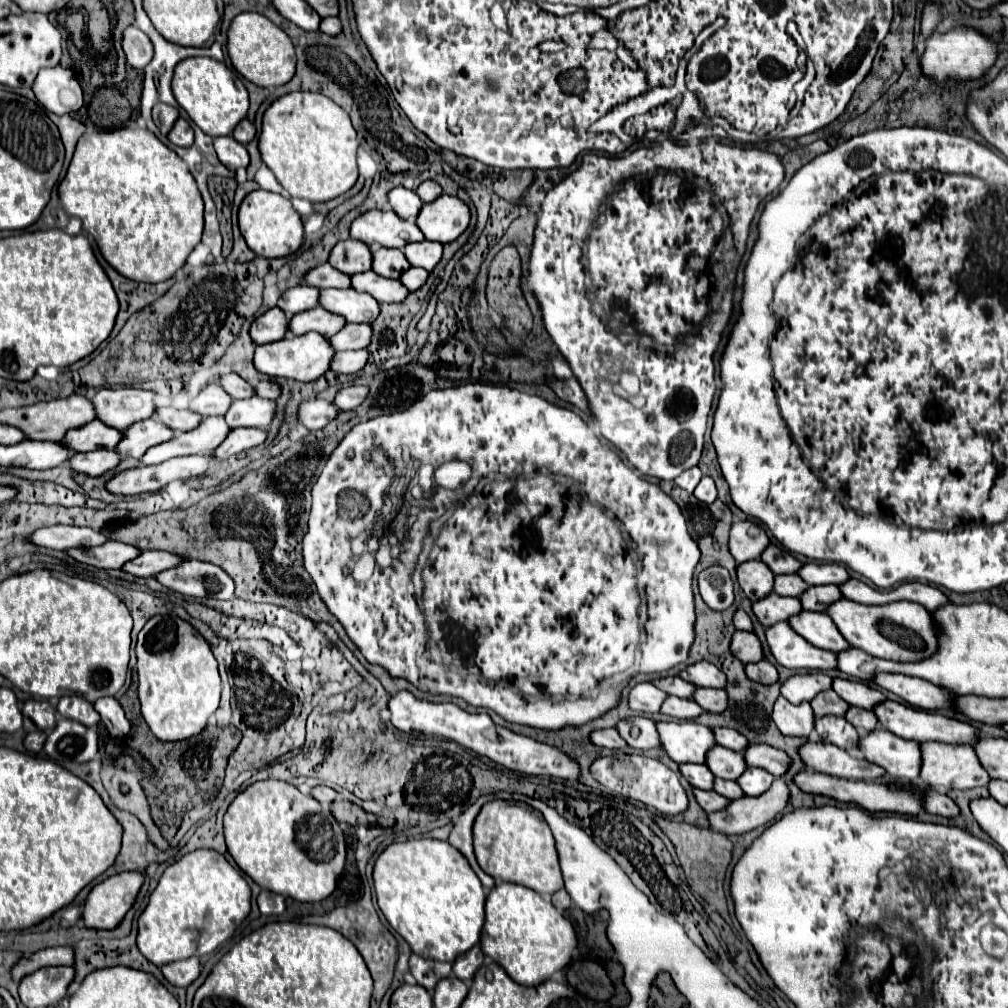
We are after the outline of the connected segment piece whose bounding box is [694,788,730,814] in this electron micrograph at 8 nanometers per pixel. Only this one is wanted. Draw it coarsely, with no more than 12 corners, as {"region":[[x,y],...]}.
{"region":[[694,790],[698,804],[710,814],[730,800],[714,790]]}

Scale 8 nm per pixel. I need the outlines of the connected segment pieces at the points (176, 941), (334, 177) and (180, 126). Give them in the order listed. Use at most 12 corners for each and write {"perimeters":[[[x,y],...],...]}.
{"perimeters":[[[216,850],[170,864],[138,918],[156,966],[204,956],[250,914]],[[314,92],[278,98],[260,154],[292,198],[358,180],[350,116]],[[178,118],[168,134],[176,146],[194,144],[194,132]]]}

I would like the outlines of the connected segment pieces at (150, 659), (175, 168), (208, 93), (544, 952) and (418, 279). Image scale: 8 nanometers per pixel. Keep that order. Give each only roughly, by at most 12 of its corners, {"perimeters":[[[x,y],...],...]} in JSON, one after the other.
{"perimeters":[[[186,620],[138,634],[142,716],[160,740],[202,732],[218,662]],[[150,130],[84,134],[58,186],[122,276],[202,240],[186,162]],[[186,58],[172,90],[208,136],[246,118],[242,80],[212,58]],[[500,882],[482,950],[522,986],[566,968],[574,924],[538,892]],[[410,268],[400,280],[414,292],[426,282],[428,270]]]}

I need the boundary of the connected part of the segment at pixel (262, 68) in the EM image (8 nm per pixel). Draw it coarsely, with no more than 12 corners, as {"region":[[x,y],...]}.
{"region":[[256,12],[228,30],[234,68],[262,88],[296,72],[288,34]]}

